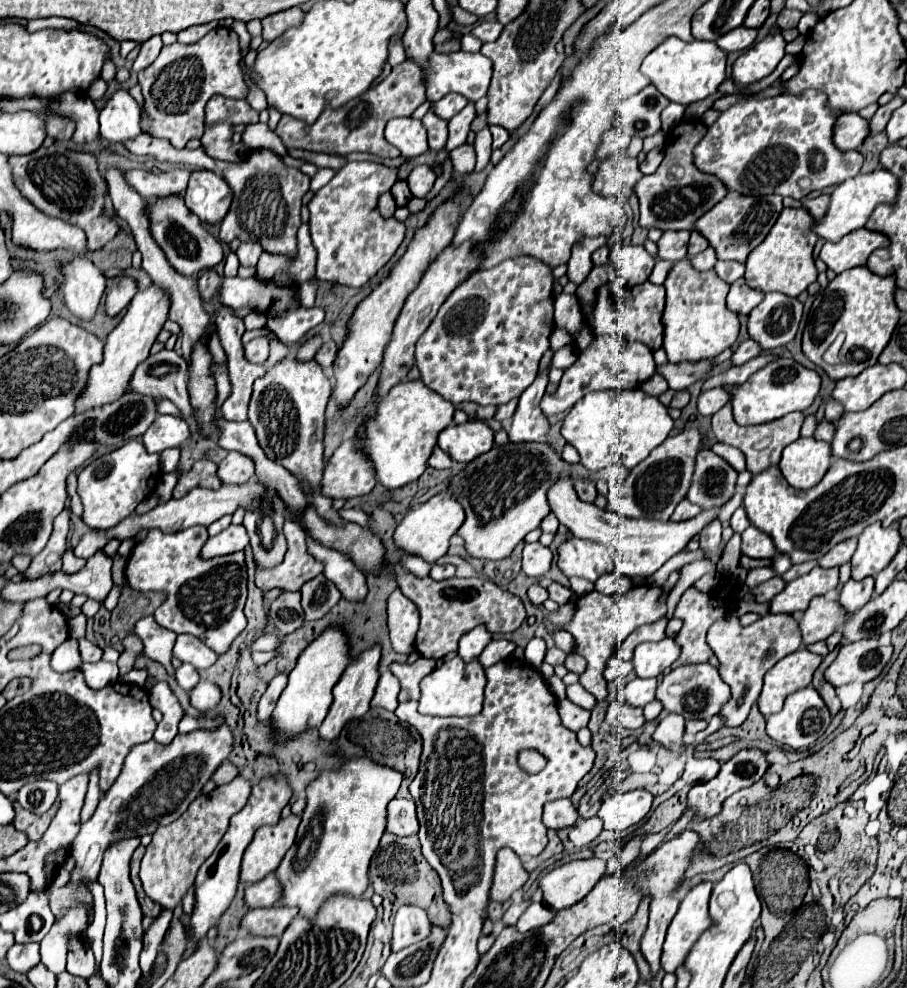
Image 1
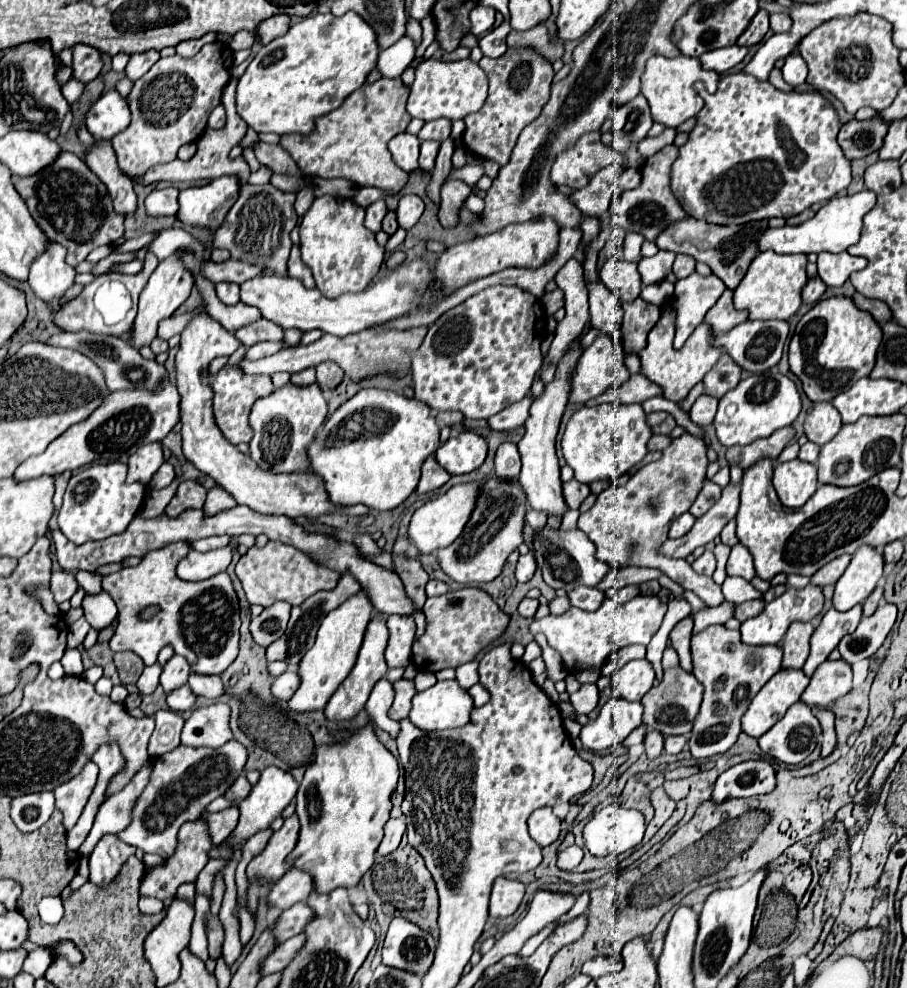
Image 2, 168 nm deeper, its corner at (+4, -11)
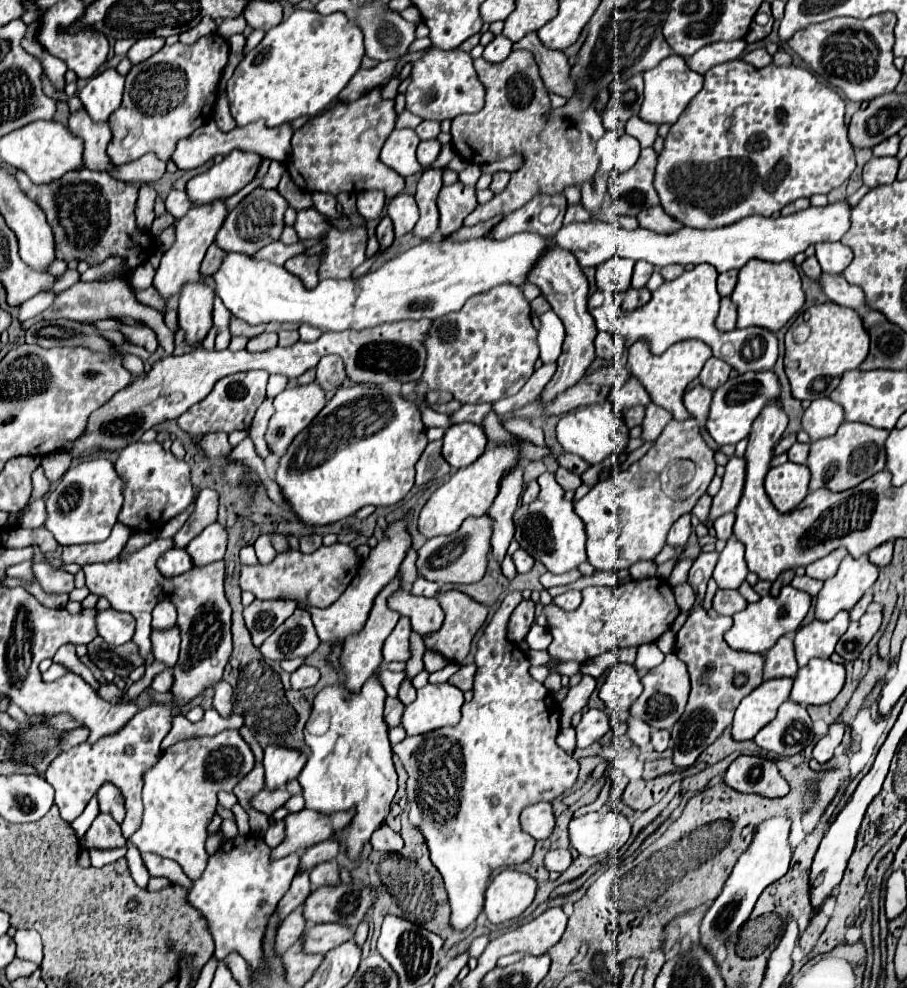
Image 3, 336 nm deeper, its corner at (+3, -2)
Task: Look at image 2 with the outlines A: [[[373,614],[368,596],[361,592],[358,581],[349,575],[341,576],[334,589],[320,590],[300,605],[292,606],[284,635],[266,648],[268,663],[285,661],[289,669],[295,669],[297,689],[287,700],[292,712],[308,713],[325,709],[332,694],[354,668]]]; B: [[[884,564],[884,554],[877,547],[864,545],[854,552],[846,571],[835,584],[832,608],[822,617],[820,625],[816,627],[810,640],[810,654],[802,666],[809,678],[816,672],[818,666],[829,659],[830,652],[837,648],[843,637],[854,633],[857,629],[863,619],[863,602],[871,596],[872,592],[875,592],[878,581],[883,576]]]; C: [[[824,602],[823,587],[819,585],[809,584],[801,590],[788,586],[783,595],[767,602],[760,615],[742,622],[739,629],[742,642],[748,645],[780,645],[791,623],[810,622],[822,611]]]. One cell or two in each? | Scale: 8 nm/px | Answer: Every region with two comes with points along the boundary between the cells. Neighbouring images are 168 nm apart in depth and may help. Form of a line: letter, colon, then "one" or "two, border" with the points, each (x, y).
A: two, border (360, 592), (354, 593), (336, 606), (321, 621), (313, 644), (300, 657), (295, 669)
B: two, border (862, 604), (856, 603), (848, 610), (840, 610), (833, 605)
C: one

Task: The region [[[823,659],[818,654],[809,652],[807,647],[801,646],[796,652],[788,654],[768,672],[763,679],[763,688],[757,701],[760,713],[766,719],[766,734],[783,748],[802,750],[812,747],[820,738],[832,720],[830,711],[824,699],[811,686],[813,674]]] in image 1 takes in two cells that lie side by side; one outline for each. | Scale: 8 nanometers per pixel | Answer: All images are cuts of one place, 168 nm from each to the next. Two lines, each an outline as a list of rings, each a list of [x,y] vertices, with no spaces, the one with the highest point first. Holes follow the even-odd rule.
[[[801,646],[770,668],[764,676],[763,688],[757,701],[760,713],[767,717],[780,712],[790,694],[811,685],[813,674],[822,661],[818,654]]]
[[[809,685],[790,694],[784,701],[784,706],[780,712],[765,717],[766,734],[777,744],[782,745],[783,748],[790,750],[787,747],[790,746],[790,748],[798,750],[797,753],[800,753],[819,741],[818,738],[826,732],[832,717],[824,699],[821,698],[813,686]]]

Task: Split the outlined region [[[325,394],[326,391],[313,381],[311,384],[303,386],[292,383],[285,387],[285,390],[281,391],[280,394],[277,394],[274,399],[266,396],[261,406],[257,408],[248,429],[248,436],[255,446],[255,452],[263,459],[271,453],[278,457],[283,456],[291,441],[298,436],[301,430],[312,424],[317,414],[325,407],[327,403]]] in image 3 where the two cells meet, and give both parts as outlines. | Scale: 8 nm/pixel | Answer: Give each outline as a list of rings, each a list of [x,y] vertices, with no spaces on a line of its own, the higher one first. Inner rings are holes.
[[[314,381],[311,384],[298,386],[294,383],[285,387],[285,390],[281,391],[274,398],[275,413],[269,420],[269,426],[267,427],[267,433],[265,438],[268,442],[271,453],[274,453],[278,457],[283,456],[291,441],[298,436],[301,430],[307,428],[309,424],[312,424],[317,414],[321,412],[321,409],[325,407],[327,403],[326,391],[321,389],[319,384]]]
[[[266,396],[265,400],[261,403],[261,406],[257,408],[257,412],[251,421],[250,428],[248,429],[248,436],[250,436],[249,438],[251,438],[255,446],[255,452],[257,452],[257,454],[263,459],[271,454],[271,448],[265,438],[265,433],[267,433],[269,420],[271,420],[271,416],[273,416],[274,413],[274,399]]]

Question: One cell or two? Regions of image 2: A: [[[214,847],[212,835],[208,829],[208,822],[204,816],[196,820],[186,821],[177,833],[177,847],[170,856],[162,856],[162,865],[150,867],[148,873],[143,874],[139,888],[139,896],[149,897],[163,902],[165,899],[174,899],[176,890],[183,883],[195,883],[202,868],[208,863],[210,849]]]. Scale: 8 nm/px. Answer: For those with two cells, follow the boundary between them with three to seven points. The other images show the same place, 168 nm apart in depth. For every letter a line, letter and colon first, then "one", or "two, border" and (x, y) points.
A: one

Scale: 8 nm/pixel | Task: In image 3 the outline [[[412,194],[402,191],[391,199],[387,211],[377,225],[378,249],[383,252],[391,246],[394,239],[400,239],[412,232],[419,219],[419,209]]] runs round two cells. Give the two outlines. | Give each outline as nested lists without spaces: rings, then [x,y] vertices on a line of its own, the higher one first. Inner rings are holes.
[[[402,191],[391,199],[387,206],[386,216],[393,223],[394,239],[400,239],[412,232],[419,219],[419,209],[412,194]]]
[[[383,214],[383,217],[380,219],[380,224],[377,225],[376,237],[378,249],[381,252],[387,250],[394,240],[393,223],[391,223],[391,219],[386,214]]]

